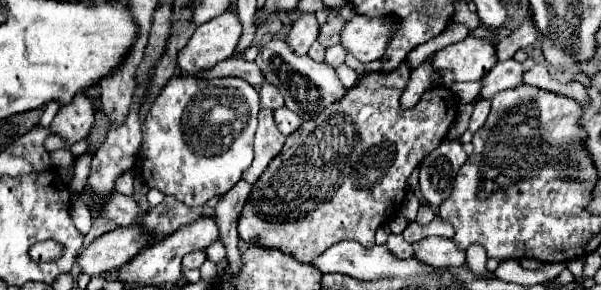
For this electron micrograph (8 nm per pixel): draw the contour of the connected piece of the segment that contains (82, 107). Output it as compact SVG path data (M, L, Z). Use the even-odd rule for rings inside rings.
M77 94L71 104L63 104L51 122L51 134L59 134L69 146L87 138L93 128L93 106L85 94Z

